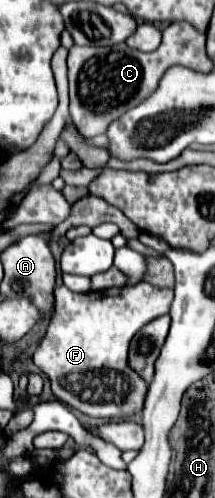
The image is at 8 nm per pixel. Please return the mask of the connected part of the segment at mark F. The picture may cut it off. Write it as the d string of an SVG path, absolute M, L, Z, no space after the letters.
M142 280L136 286L78 294L60 286L54 290L54 298L52 320L32 356L34 364L48 374L54 396L66 406L106 422L140 414L148 384L130 366L128 348L140 328L168 314L172 288L158 288Z

